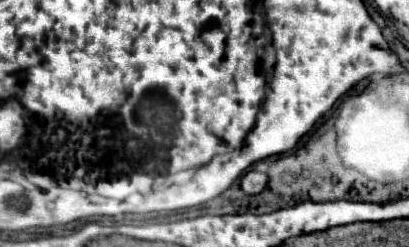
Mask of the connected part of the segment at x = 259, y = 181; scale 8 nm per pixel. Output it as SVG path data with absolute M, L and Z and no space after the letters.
M246 172L240 178L240 188L244 190L244 194L260 194L266 186L266 174L264 172Z

